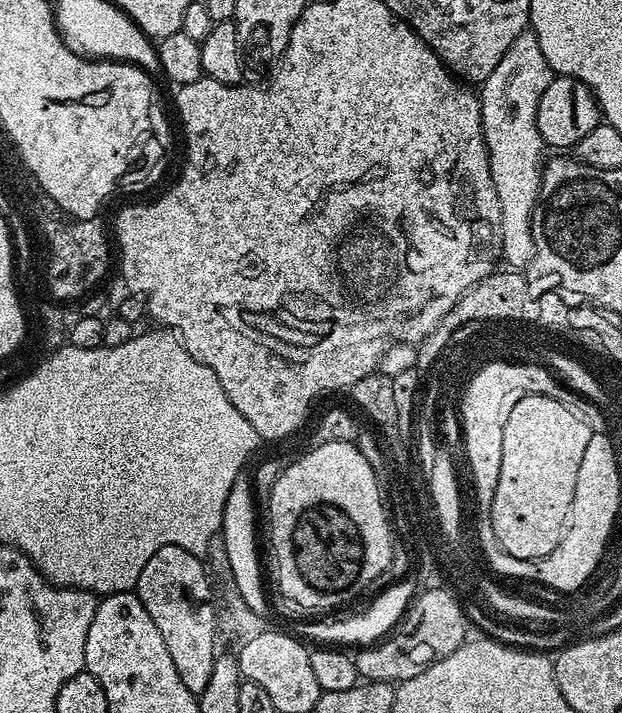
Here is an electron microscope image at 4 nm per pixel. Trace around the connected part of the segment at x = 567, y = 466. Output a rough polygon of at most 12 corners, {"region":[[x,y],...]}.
{"region":[[554,398],[510,410],[486,516],[513,560],[569,523],[590,426]]}

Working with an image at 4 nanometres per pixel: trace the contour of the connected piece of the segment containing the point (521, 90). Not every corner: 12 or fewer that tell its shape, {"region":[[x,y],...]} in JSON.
{"region":[[514,38],[479,89],[502,260],[536,251],[546,145],[538,98],[554,78],[538,38]]}

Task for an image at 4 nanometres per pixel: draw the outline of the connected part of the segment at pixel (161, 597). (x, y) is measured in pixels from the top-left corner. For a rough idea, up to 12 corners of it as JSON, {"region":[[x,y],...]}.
{"region":[[162,546],[134,589],[186,690],[218,655],[201,557]]}

